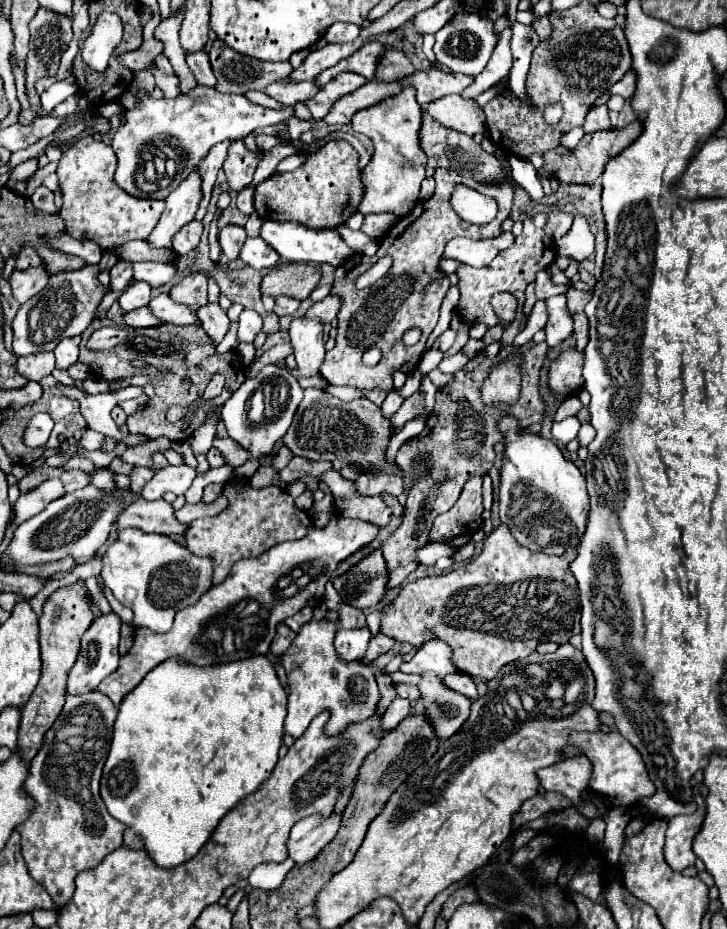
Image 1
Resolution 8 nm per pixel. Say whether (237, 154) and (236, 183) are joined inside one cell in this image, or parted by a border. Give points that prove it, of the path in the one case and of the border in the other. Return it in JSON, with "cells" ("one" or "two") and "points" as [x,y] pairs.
{"cells":"one","points":[[237,169]]}

